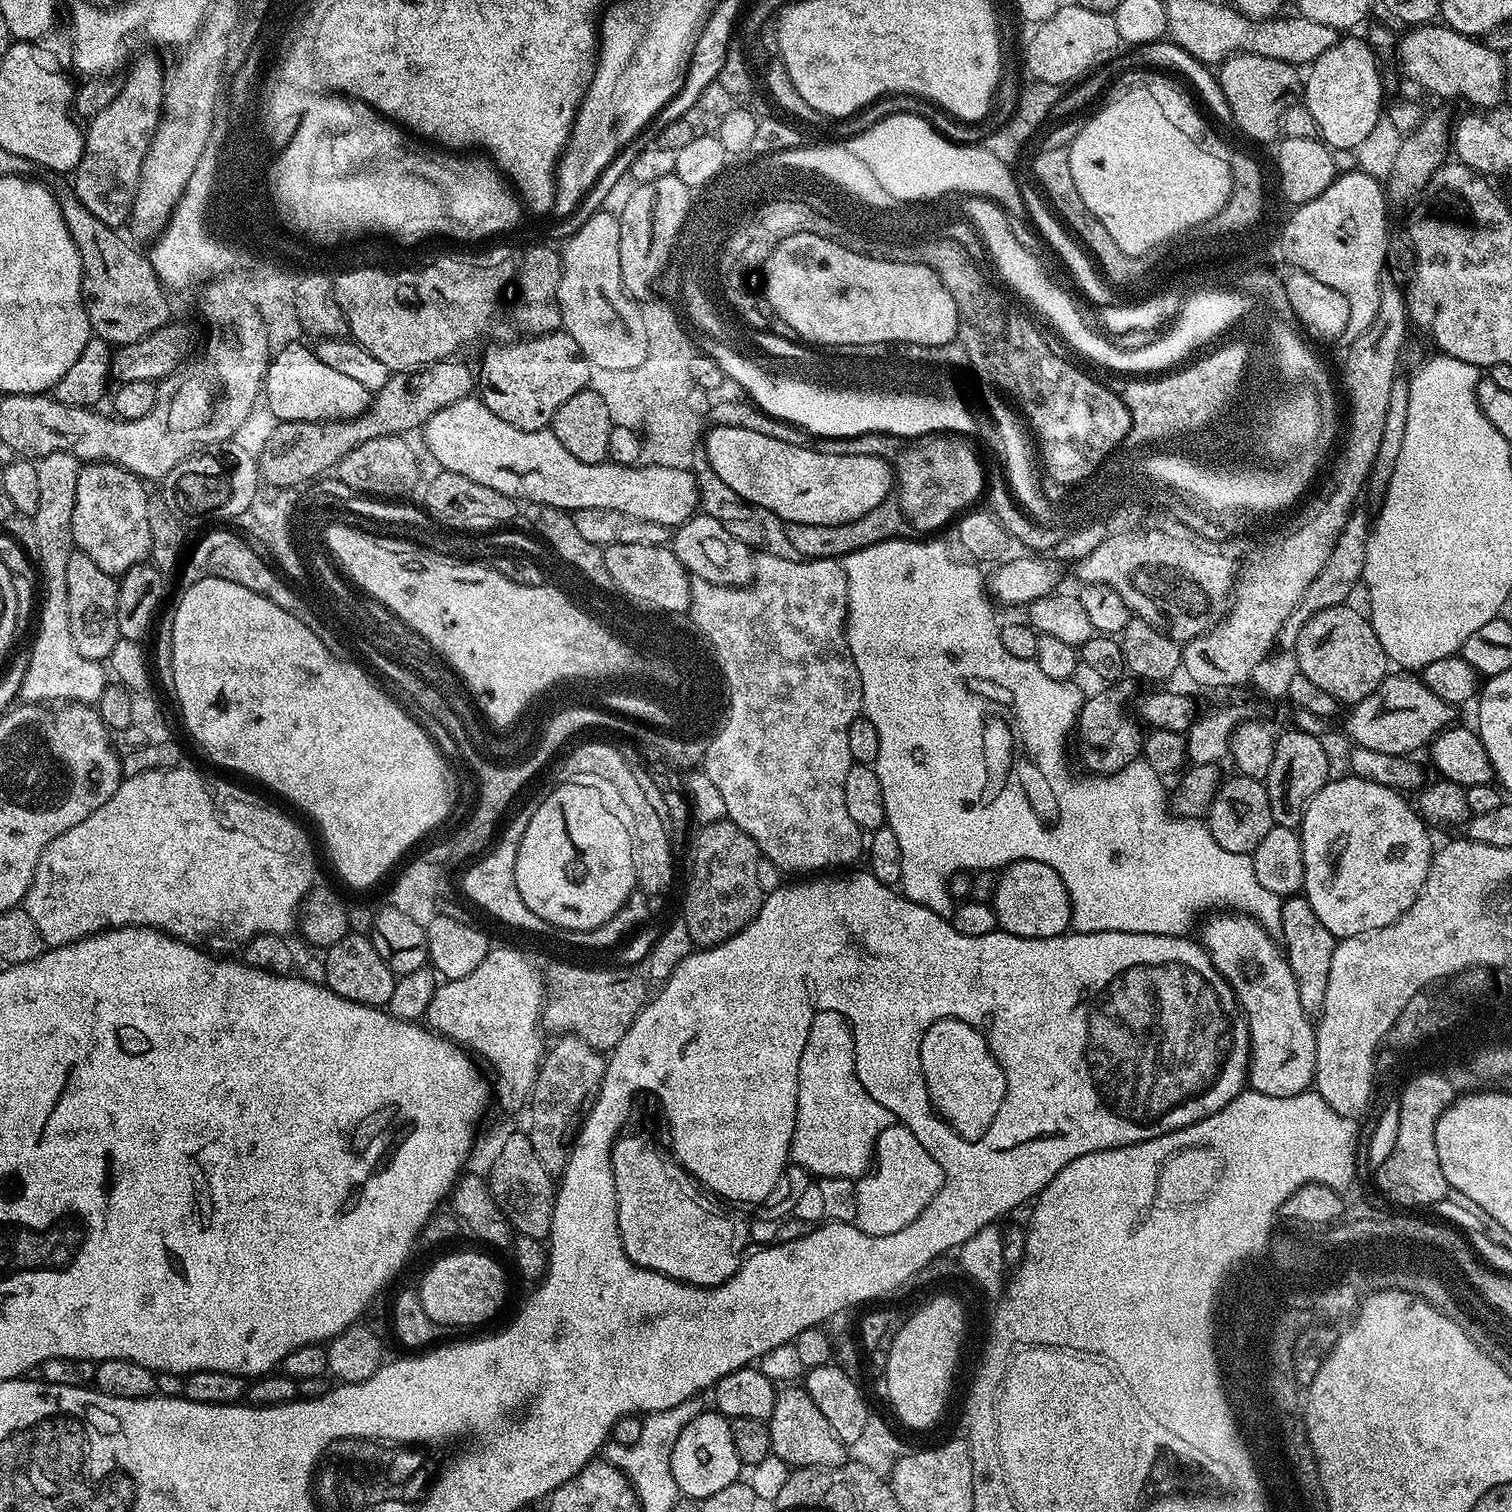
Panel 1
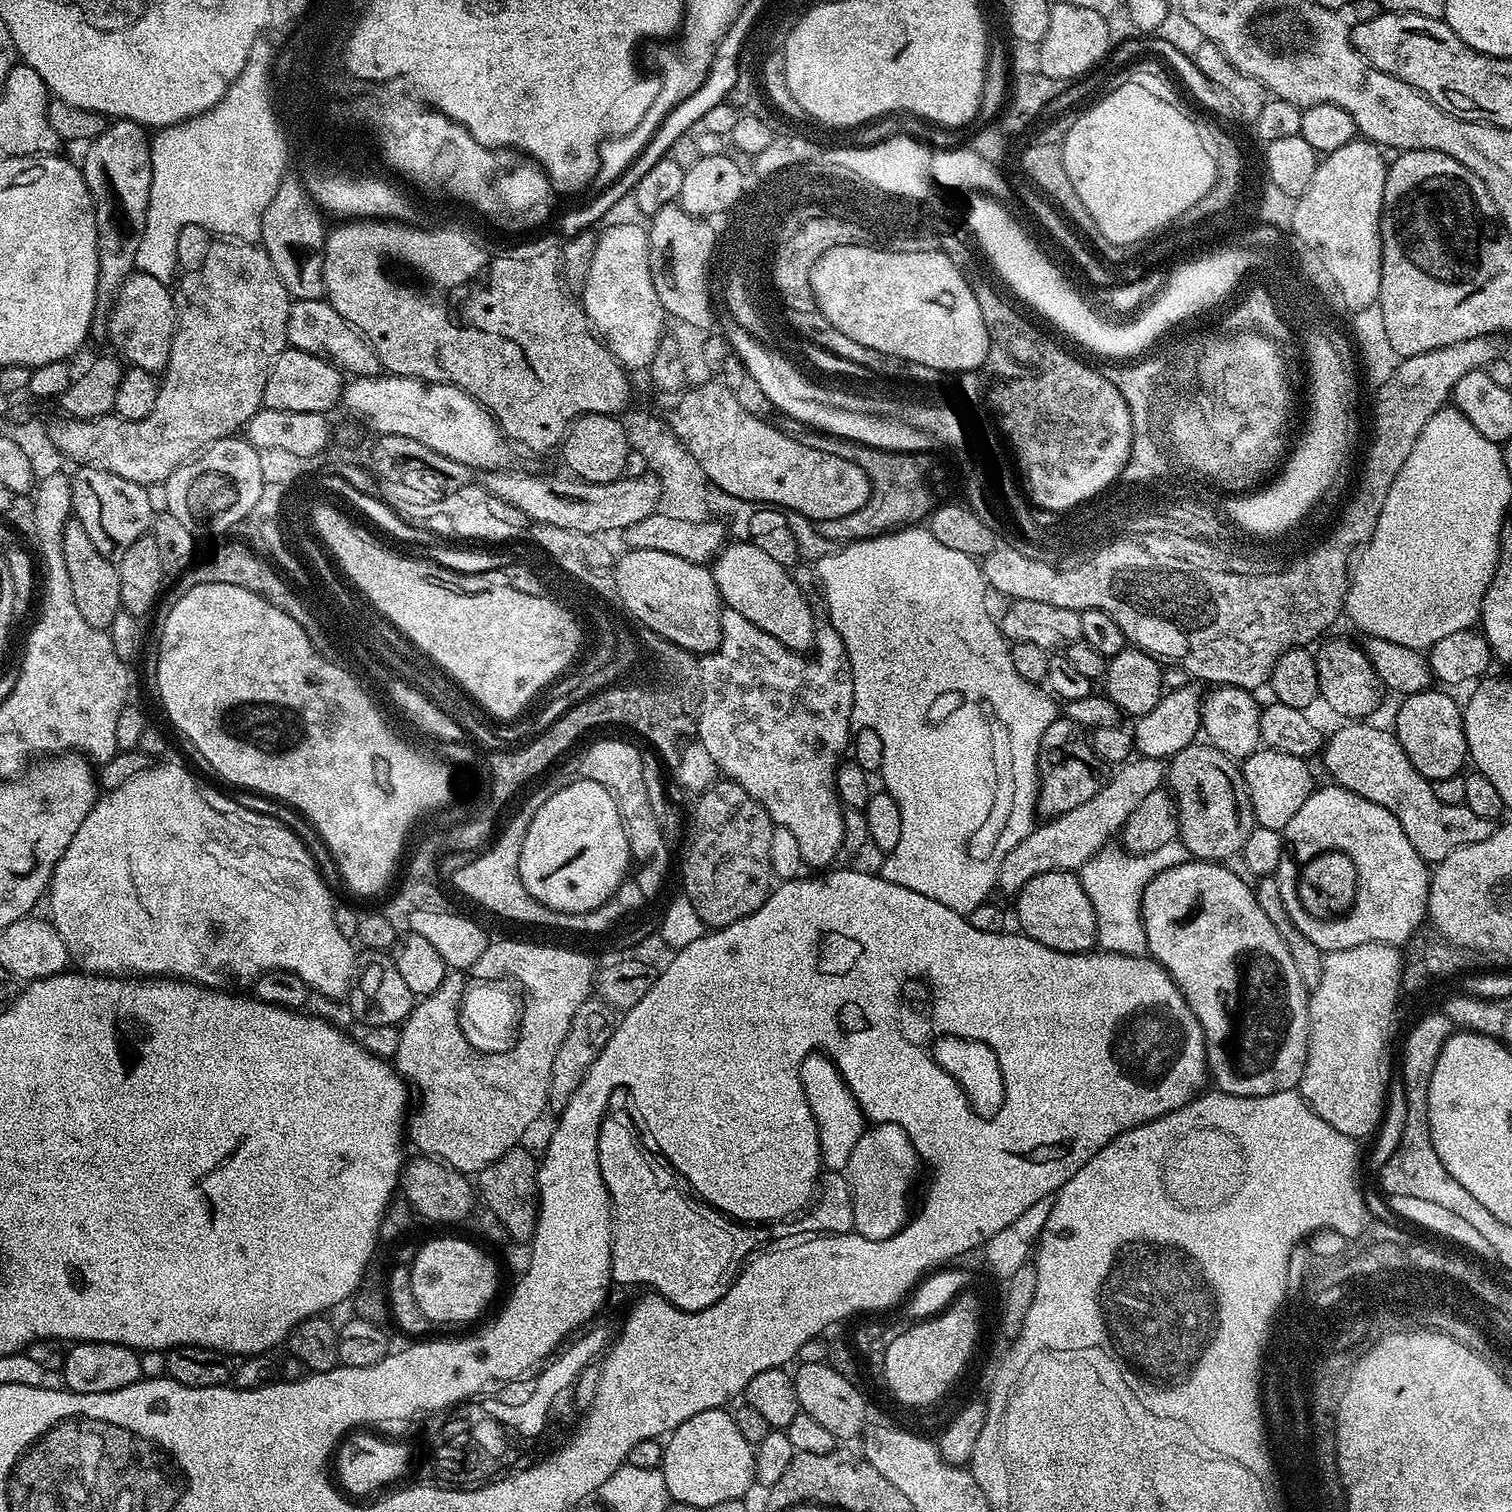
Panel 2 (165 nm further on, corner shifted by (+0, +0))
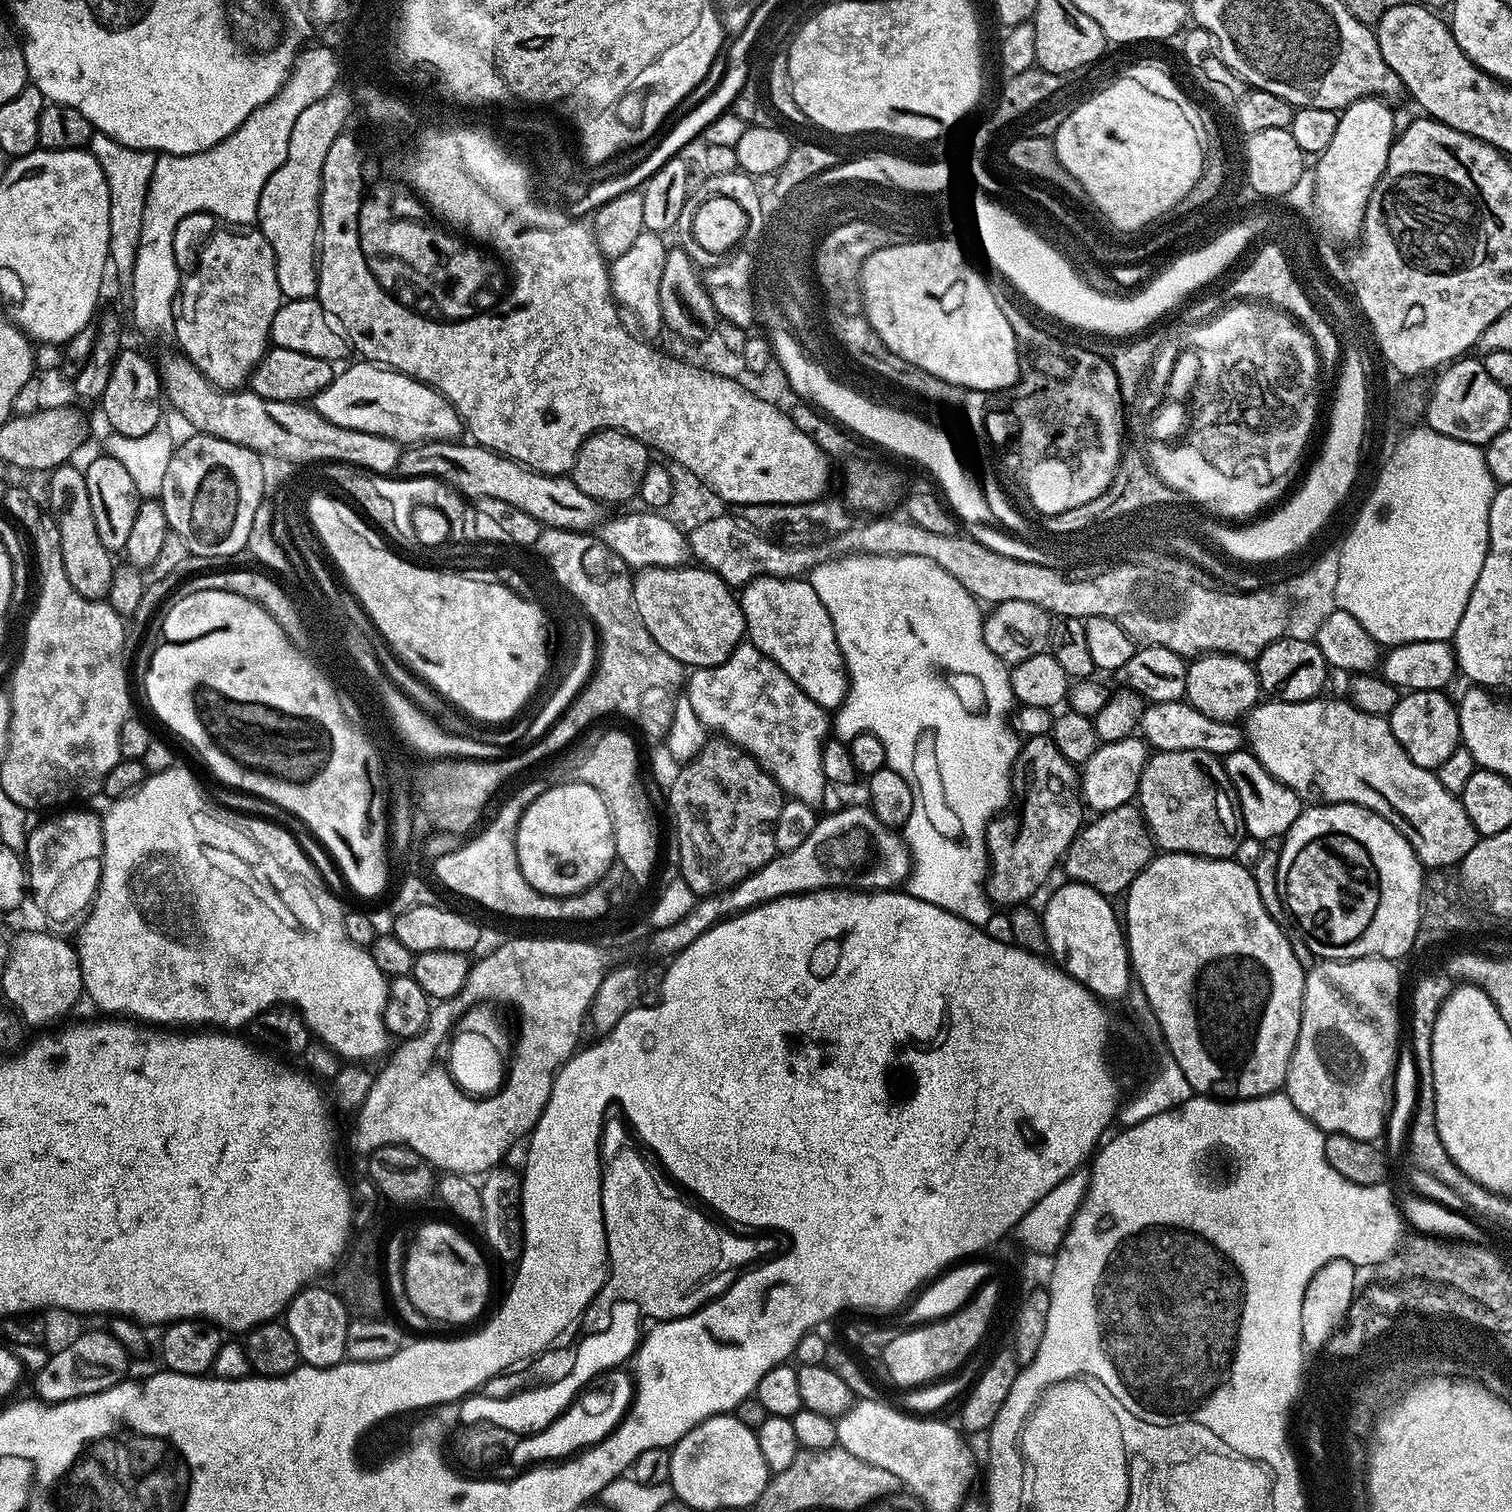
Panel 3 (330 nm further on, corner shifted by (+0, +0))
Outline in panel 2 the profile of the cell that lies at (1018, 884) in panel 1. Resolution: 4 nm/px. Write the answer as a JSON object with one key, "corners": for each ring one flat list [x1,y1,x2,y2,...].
{"corners":[[1075,871,1038,874,1014,896,1019,931,1059,952,1091,952,1097,947,1096,915]]}

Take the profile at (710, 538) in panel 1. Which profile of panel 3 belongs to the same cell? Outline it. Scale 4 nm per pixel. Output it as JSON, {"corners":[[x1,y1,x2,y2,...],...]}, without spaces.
{"corners":[[760,576,744,585,739,593,747,639,766,654,814,702,825,710,835,710,848,693,848,670,834,630,834,622,822,606,822,598,804,578,783,580]]}

